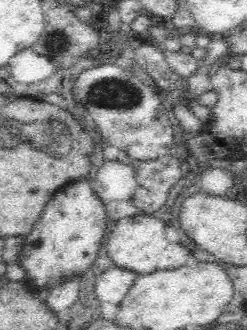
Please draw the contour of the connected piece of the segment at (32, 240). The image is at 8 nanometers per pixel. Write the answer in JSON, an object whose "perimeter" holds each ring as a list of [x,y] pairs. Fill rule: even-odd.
{"perimeter":[[[88,178],[70,180],[56,189],[46,201],[36,226],[27,232],[20,258],[30,285],[50,288],[73,272],[82,271],[83,274],[107,238],[108,211]]]}

